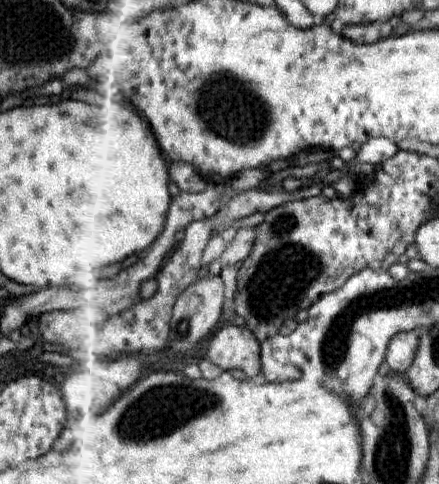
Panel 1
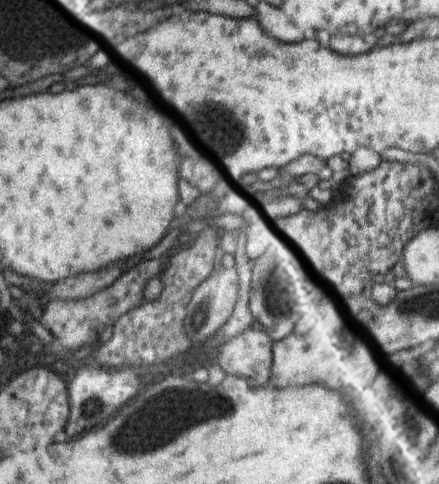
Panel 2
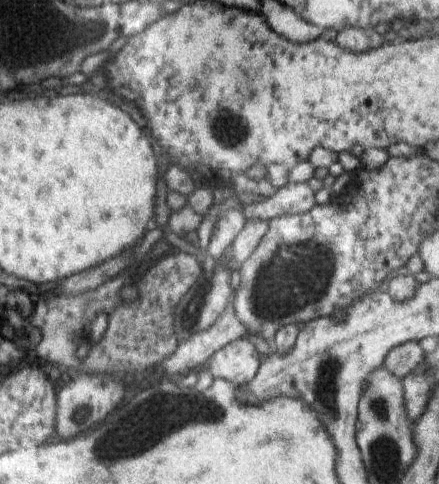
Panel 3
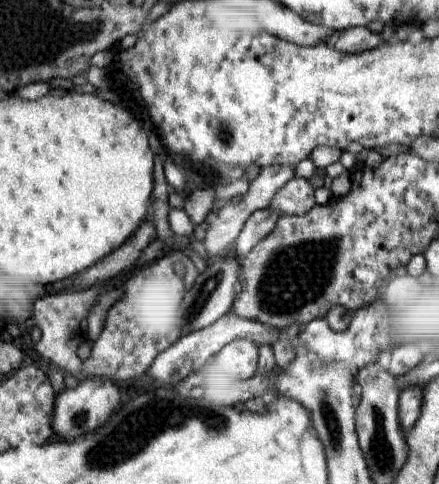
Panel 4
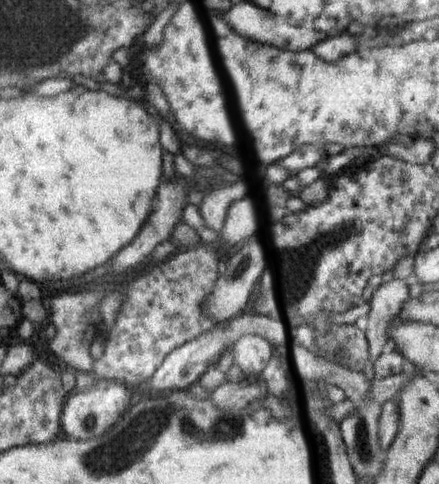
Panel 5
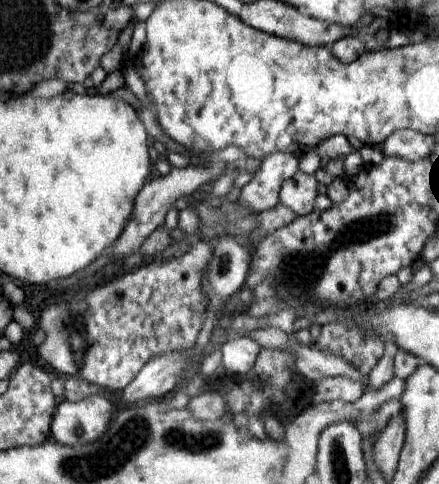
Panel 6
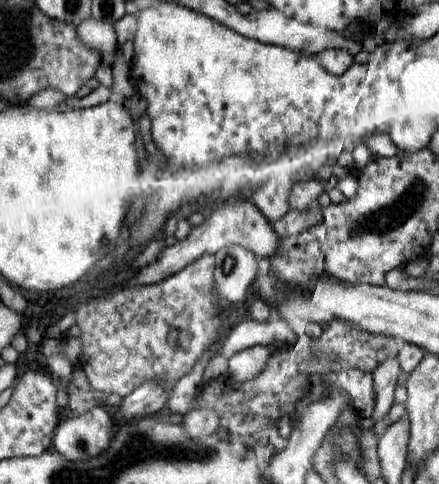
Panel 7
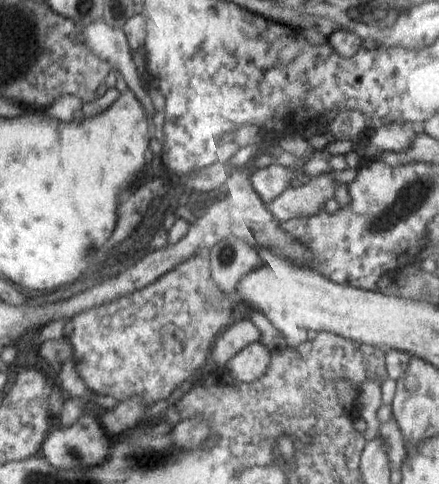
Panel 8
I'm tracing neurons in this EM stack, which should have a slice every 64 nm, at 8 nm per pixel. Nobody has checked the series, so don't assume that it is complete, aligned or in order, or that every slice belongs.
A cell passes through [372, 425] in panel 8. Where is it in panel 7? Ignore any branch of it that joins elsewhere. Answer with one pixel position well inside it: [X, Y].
[386, 377]

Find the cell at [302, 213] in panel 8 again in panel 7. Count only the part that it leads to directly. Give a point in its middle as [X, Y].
[293, 223]

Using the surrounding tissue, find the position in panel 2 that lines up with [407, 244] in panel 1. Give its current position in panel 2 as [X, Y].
[391, 259]

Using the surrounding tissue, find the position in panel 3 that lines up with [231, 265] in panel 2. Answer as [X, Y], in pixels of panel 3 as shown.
[217, 273]

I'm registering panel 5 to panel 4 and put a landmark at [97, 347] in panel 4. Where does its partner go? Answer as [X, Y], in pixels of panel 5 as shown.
[114, 343]

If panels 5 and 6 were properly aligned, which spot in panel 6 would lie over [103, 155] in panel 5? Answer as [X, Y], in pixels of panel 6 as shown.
[93, 157]

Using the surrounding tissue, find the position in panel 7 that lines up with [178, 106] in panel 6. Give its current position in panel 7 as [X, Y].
[169, 116]

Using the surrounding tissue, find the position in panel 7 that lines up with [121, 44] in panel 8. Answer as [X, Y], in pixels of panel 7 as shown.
[108, 47]

